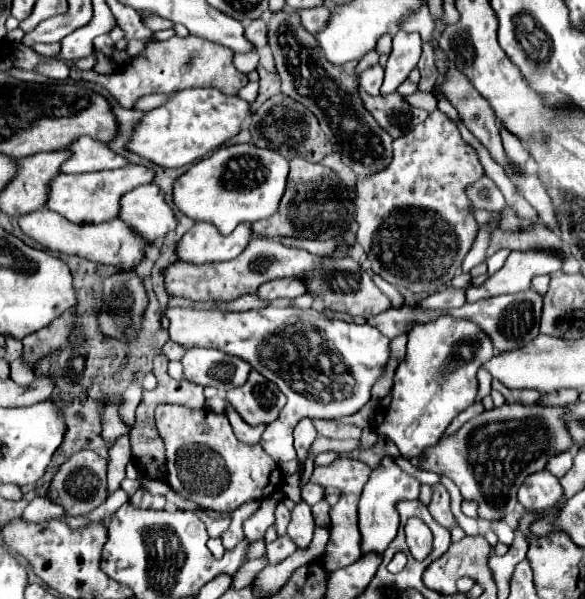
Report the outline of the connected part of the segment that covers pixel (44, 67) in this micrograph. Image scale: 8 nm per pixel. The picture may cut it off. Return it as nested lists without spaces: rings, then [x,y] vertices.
[[[62,61],[42,63],[37,66],[36,72],[56,81],[64,81],[69,77],[70,68]]]

